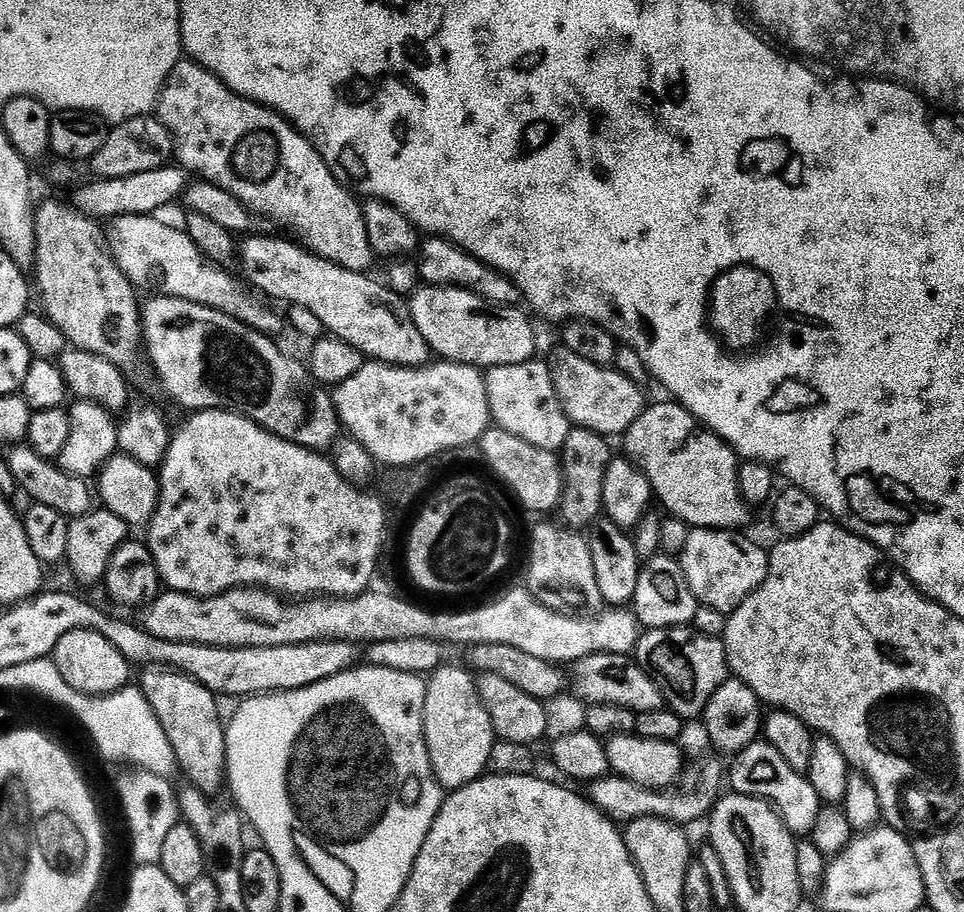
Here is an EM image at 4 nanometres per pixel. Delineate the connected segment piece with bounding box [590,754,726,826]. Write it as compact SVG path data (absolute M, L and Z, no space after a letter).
M711 755L704 756L693 764L691 761L680 773L680 779L669 788L643 788L638 786L638 782L630 782L621 776L606 775L601 780L591 781L591 802L599 812L603 812L613 822L662 818L672 824L689 826L688 824L694 823L695 820L703 821L711 817L712 809L716 807L726 788L726 764L720 761L723 759L719 755Z

